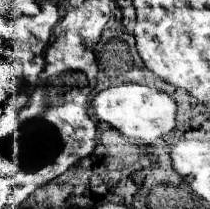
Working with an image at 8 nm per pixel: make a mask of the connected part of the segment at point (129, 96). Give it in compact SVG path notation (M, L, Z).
M130 83L130 85L108 87L94 97L92 107L100 121L110 123L114 129L118 129L126 137L134 137L134 139L140 139L146 143L152 143L154 139L170 133L176 127L178 103L170 95L166 95L154 87L146 87L146 85Z

